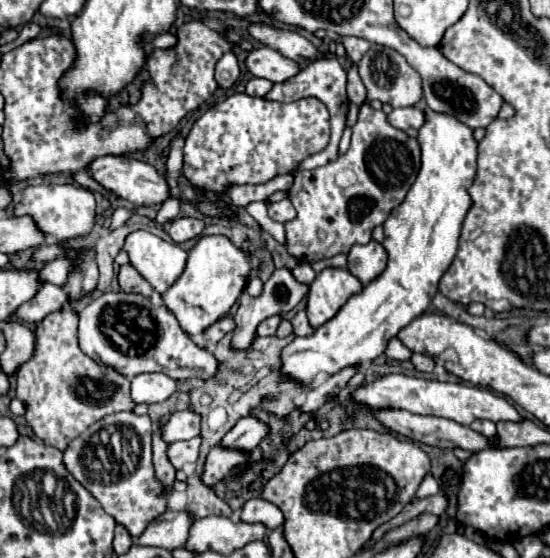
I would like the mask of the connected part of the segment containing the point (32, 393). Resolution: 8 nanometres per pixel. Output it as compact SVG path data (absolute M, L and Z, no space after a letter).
M56 311L46 315L36 327L36 353L18 369L16 397L26 403L26 421L34 433L60 451L86 431L92 423L118 411L132 411L130 379L108 365L100 365L84 355L76 337L76 313Z

